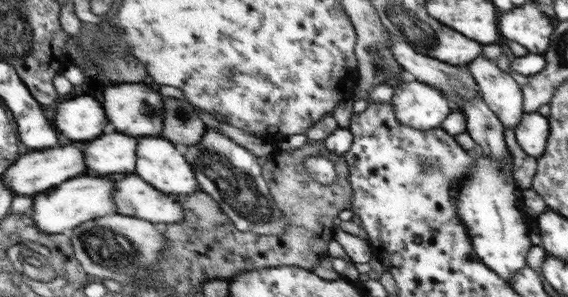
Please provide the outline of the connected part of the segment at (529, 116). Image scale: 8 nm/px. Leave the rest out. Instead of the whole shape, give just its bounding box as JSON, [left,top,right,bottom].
[515,112,550,157]

